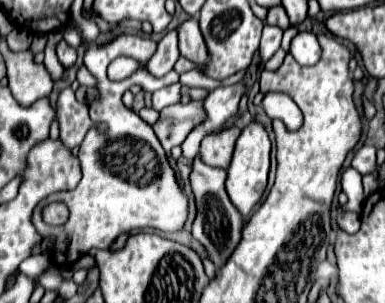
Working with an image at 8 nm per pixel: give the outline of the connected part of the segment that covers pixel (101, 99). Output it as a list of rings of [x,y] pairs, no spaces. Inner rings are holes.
[[[70,19],[70,27],[78,31],[82,45],[86,47],[84,65],[98,81],[98,99],[88,105],[90,119],[104,121],[110,127],[110,131],[108,135],[100,135],[96,127],[90,127],[78,151],[78,159],[82,165],[82,181],[74,191],[60,191],[50,195],[36,207],[32,215],[32,223],[42,237],[56,237],[52,259],[58,265],[72,265],[92,247],[110,249],[112,243],[120,237],[120,233],[130,233],[134,229],[148,227],[164,233],[176,233],[184,229],[184,223],[188,219],[188,195],[180,185],[174,167],[170,165],[168,153],[162,149],[152,127],[138,113],[134,113],[122,103],[124,91],[128,91],[132,85],[140,85],[144,91],[146,87],[166,87],[176,83],[180,75],[176,71],[170,71],[162,79],[154,79],[150,73],[138,71],[132,77],[114,83],[106,77],[106,67],[112,59],[120,55],[130,55],[138,61],[148,61],[156,51],[156,43],[130,33],[122,33],[104,45],[84,43],[80,27],[74,19]],[[54,201],[62,201],[70,211],[70,217],[64,225],[48,225],[42,219],[44,207]]]

